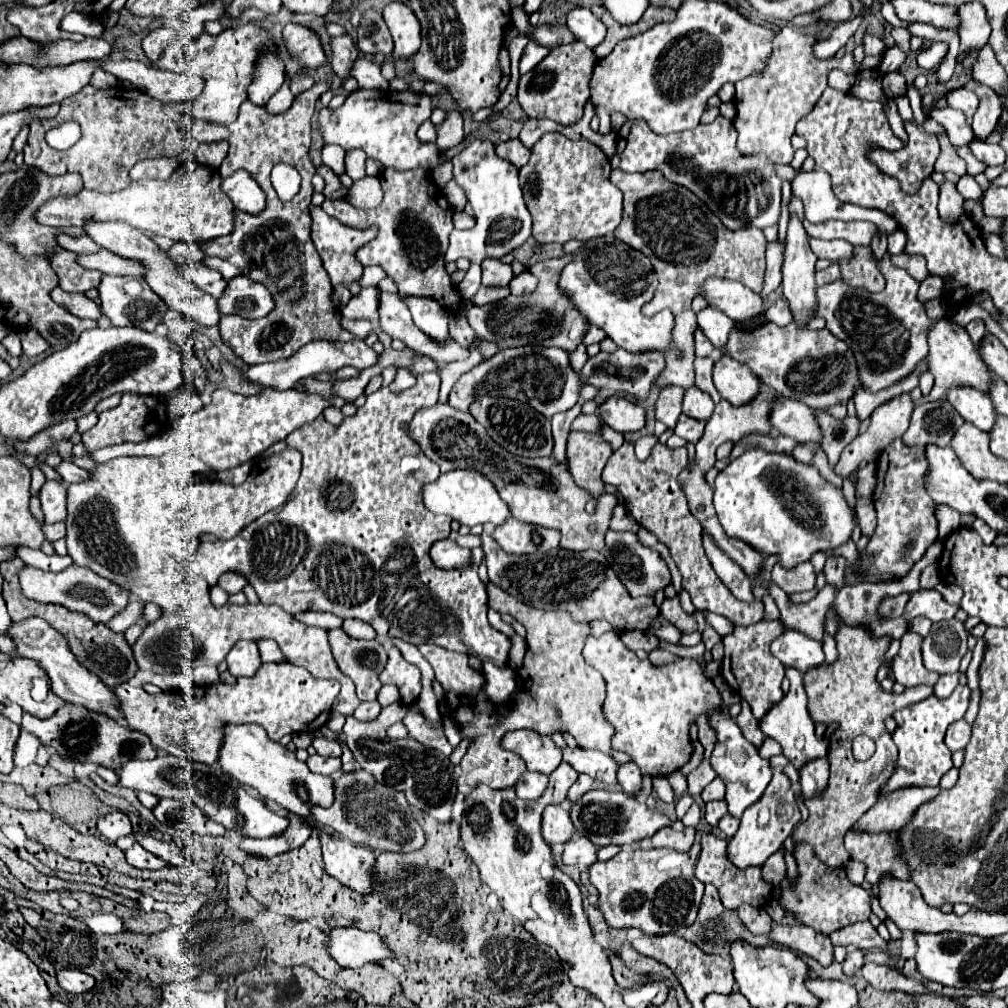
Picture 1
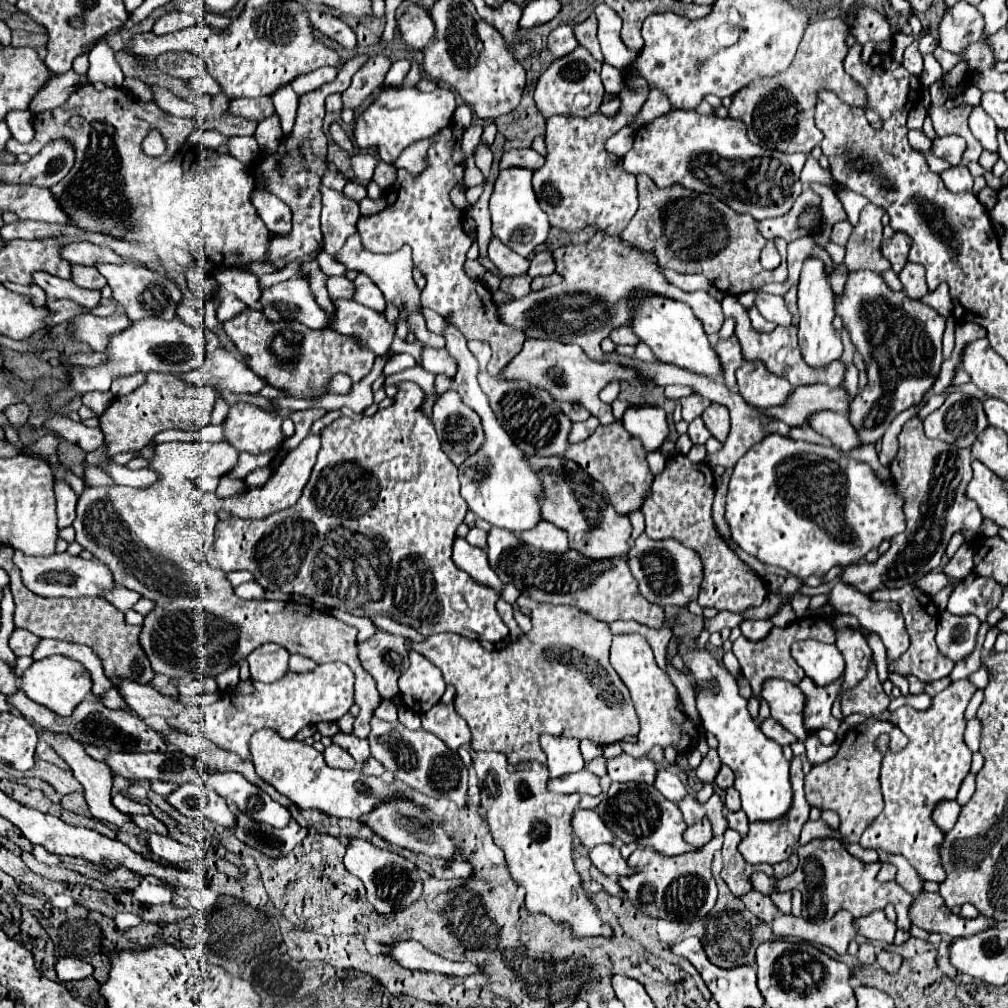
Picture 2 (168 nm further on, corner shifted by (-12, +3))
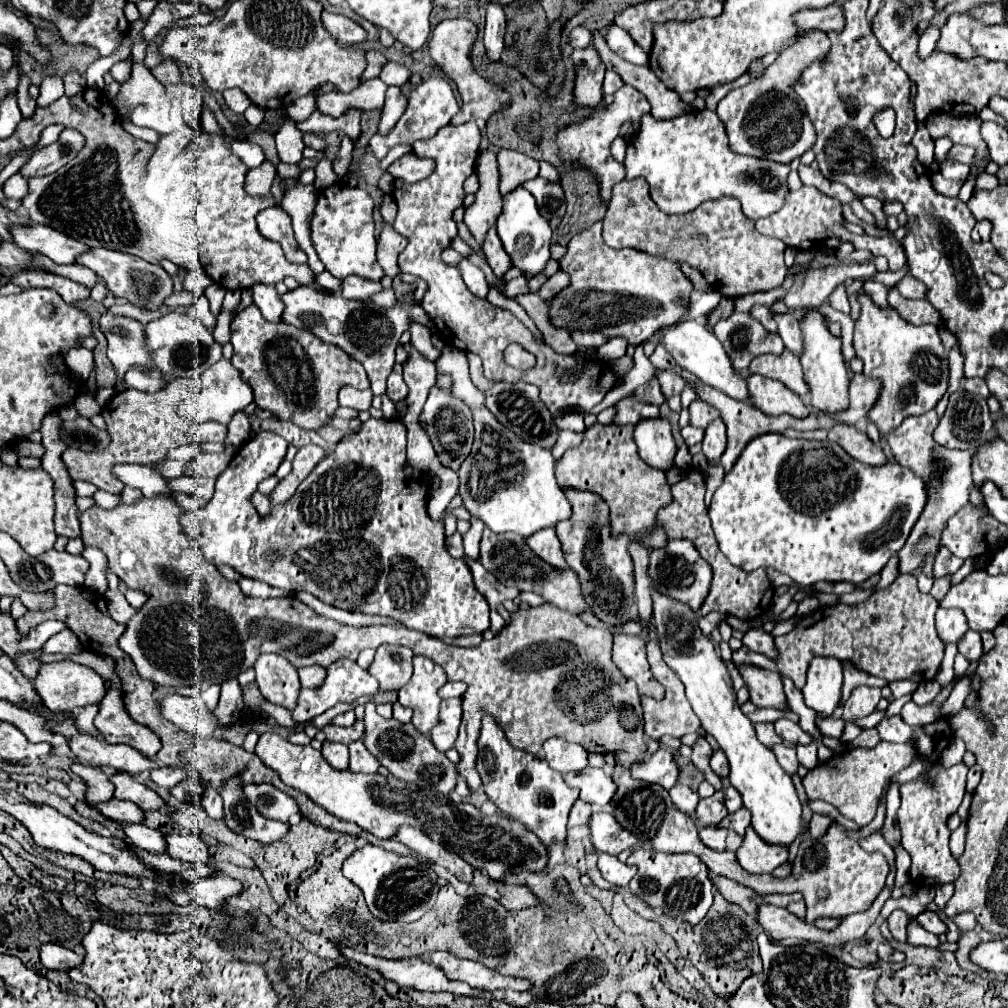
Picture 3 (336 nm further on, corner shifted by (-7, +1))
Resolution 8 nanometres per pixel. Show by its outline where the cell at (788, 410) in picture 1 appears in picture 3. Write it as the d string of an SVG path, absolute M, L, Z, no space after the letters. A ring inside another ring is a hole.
M836 424L828 430L828 440L838 442L854 460L860 460L864 464L886 464L888 456L882 452L882 448L874 446L872 440L866 436L866 432L856 430L848 424Z

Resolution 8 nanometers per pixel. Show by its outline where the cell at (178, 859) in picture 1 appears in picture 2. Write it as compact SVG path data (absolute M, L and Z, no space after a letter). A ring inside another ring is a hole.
M137 814L137 816L133 816L133 822L135 822L139 828L145 828L147 832L157 832L157 834L167 836L167 828L165 828L165 824L163 824L161 820L157 820L153 814L147 814L147 816Z

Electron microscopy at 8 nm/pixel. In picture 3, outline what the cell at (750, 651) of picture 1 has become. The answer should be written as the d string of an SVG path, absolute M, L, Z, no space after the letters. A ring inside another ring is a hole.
M898 576L888 588L874 592L866 602L848 606L826 606L800 618L792 632L786 636L776 636L774 644L778 656L772 660L764 654L756 654L742 646L732 652L734 664L758 666L764 670L778 672L790 678L796 688L804 688L808 660L812 656L834 656L840 660L850 660L864 672L880 676L888 682L912 680L924 682L936 676L938 666L944 656L944 644L934 630L934 612L938 602L930 594L922 594L916 586L916 576Z

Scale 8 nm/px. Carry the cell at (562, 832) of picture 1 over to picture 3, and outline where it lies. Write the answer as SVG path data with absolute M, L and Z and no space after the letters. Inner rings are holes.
M608 812L592 814L588 828L590 828L592 844L598 852L608 852L608 854L616 856L622 850L632 848L634 844L640 846L640 840L636 840L630 832L620 828L620 824L616 824L614 816Z

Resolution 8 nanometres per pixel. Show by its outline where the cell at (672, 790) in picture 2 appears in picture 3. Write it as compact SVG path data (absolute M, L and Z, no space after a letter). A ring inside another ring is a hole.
M674 784L668 792L670 792L670 798L672 798L674 806L678 810L686 812L686 814L692 814L696 804L698 804L698 800L700 800L696 792L692 792L688 786L682 786L682 784Z

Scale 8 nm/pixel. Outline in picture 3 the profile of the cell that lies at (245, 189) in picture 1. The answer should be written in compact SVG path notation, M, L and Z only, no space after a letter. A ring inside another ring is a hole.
M274 204L270 208L260 210L256 214L256 222L258 222L260 234L266 236L268 240L278 242L290 262L298 262L298 264L306 262L306 254L300 250L300 246L294 240L292 220L280 204Z

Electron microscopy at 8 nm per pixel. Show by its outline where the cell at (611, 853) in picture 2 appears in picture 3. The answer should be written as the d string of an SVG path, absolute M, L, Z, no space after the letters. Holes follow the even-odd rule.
M600 854L598 856L598 870L614 886L628 884L632 880L632 876L636 874L636 866L626 866L612 854Z

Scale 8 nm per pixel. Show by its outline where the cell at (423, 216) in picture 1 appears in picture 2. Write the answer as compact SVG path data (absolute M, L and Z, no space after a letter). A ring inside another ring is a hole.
M447 126L445 130L433 136L429 146L429 166L419 176L413 178L409 172L399 170L397 182L391 186L387 194L387 208L375 216L361 216L357 222L357 230L367 250L379 254L391 254L403 248L405 244L413 250L413 264L427 278L427 286L421 292L421 306L431 308L449 320L453 326L461 330L467 340L485 340L489 342L493 356L487 364L487 372L491 376L501 376L505 364L513 360L513 356L521 350L525 342L525 334L521 330L507 326L497 318L497 306L493 304L491 292L479 280L473 280L465 274L463 262L471 238L461 230L463 212L453 206L449 200L449 192L463 182L465 170L465 154L461 152L461 136L463 130L459 126Z

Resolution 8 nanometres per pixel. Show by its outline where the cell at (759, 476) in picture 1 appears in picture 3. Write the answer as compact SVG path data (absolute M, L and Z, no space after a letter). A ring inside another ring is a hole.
M764 434L764 436L756 436L744 448L744 452L740 454L734 468L726 474L722 486L714 492L708 514L710 514L710 520L712 520L712 528L714 528L716 540L720 544L720 550L724 552L724 556L734 566L738 566L746 572L756 570L756 568L774 568L782 574L788 574L794 582L798 582L802 586L812 586L814 582L820 582L820 580L862 584L872 574L878 574L884 568L884 564L888 562L888 558L904 546L904 540L908 538L908 532L912 530L912 524L916 522L916 516L920 516L920 508L924 508L924 500L926 500L924 482L918 476L914 476L912 472L908 472L906 468L896 466L894 460L890 460L888 464L882 464L882 466L868 466L868 464L862 464L862 462L854 460L852 456L848 456L844 452L844 448L840 448L836 442L828 442L828 440L824 440L824 442L792 440L784 434Z

